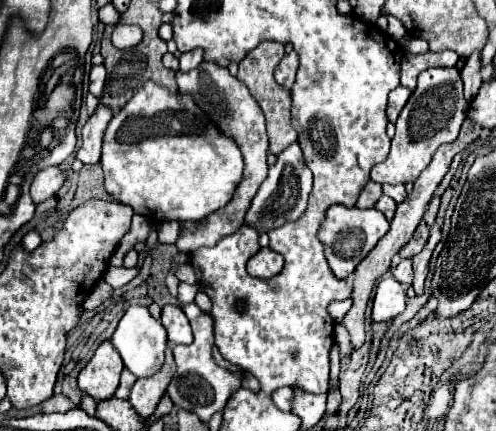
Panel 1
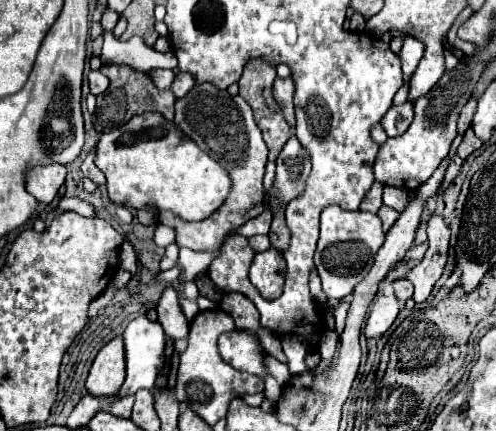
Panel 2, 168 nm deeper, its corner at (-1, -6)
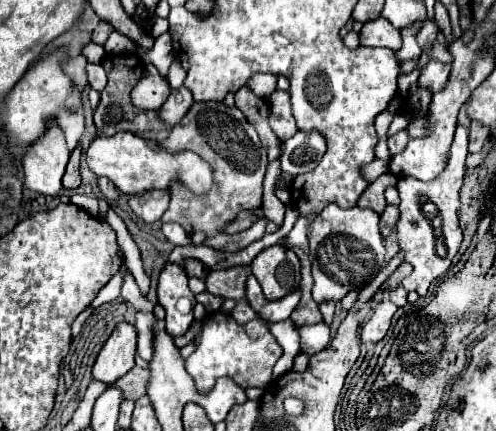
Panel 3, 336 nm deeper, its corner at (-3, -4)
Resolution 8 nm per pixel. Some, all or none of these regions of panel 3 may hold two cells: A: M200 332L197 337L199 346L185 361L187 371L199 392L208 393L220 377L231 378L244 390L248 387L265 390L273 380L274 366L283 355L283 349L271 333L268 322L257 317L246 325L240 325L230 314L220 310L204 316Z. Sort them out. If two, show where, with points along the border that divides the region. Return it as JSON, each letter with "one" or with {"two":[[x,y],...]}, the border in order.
{"A":"one"}

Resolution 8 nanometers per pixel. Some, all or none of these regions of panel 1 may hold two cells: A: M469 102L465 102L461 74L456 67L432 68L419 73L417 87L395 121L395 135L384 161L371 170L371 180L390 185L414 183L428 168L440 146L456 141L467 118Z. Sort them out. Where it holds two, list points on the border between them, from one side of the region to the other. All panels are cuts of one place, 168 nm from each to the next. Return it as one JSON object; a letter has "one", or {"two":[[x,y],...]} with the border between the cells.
{"A":"one"}

